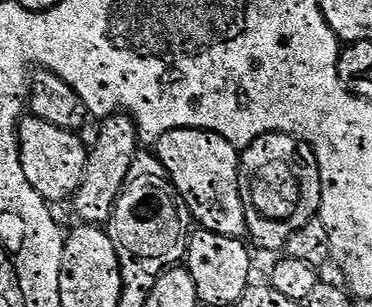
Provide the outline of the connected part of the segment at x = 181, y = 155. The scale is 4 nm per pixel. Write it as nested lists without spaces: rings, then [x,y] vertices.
[[[169,129],[158,138],[156,148],[161,168],[185,212],[187,209],[207,233],[241,238],[246,230],[246,207],[238,190],[240,153],[235,142],[207,129]]]

